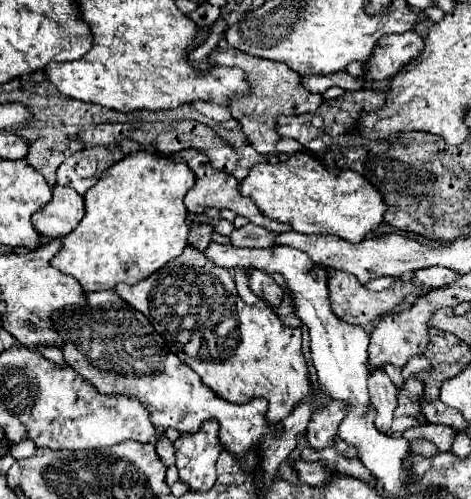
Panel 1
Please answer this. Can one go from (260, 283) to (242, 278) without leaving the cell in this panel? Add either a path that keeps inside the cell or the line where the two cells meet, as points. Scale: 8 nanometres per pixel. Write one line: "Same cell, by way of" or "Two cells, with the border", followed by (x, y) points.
Two cells, with the border (251, 269), (249, 278), (249, 288), (257, 296), (259, 296), (259, 298), (262, 299)

